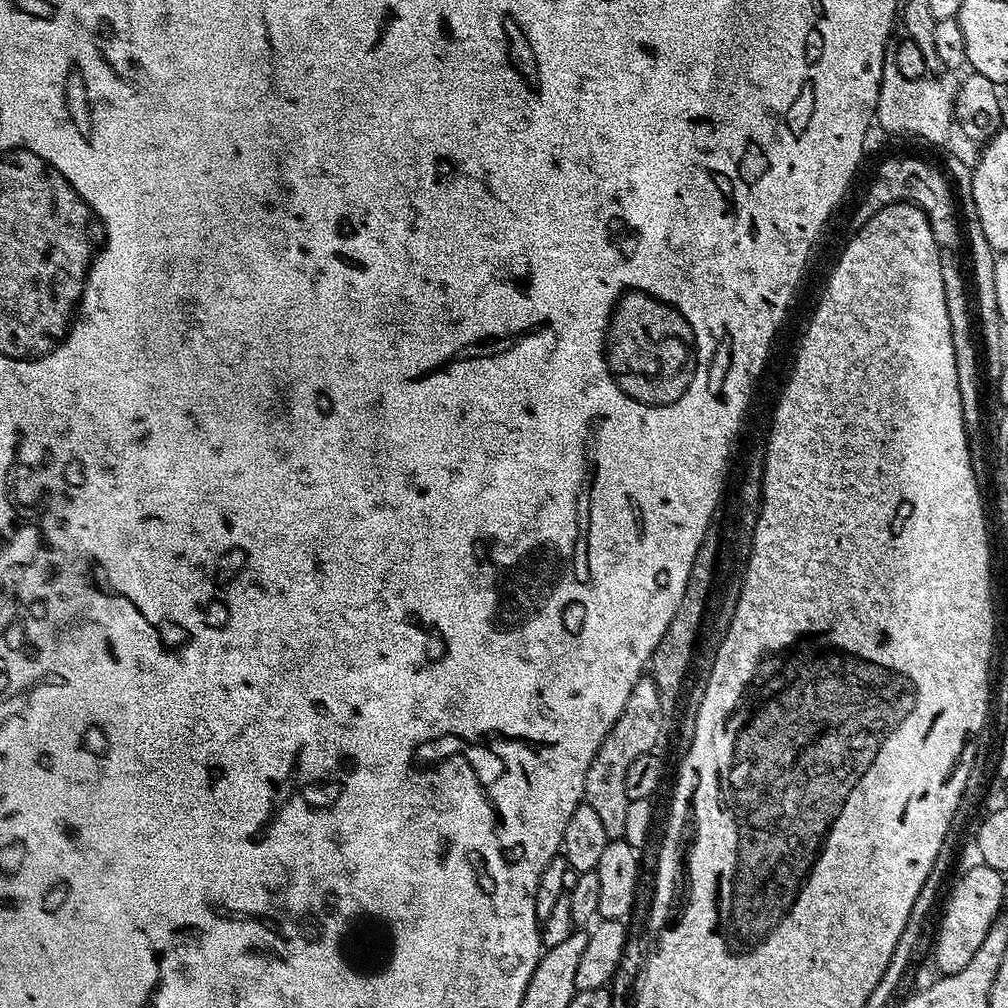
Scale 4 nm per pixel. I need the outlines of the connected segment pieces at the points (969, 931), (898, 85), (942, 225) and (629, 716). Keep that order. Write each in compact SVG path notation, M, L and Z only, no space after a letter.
M976 862L973 868L968 868L960 876L960 881L952 888L952 897L944 908L944 917L940 920L940 929L936 932L936 968L937 973L949 976L974 954L978 954L978 946L982 946L982 938L990 930L992 921L1001 915L1000 903L1004 900L1005 873Z
M895 46L884 49L884 69L882 70L882 82L878 90L878 102L876 103L875 123L881 124L888 132L893 132L896 136L917 136L920 140L925 140L928 144L944 144L954 132L954 92L947 88L940 78L906 78L898 71L898 62L894 58L898 55Z
M888 156L885 158L884 161L881 162L880 165L876 168L876 177L872 180L872 185L869 186L868 189L864 192L864 197L860 200L860 205L856 208L856 213L852 216L852 225L853 229L861 228L866 222L870 222L870 218L874 218L874 214L878 214L878 210L882 210L886 206L890 206L891 204L913 204L915 208L921 208L922 211L926 214L926 218L930 222L930 226L932 227L932 233L934 234L934 238L936 239L937 244L941 246L947 246L947 244L956 244L959 240L962 240L962 220L961 217L958 215L958 210L956 214L956 204L958 205L957 197L954 195L954 188L953 185L950 183L949 177L945 175L943 171L939 167L938 169L935 168L932 164L927 164L924 160L919 160L916 156Z
M651 675L641 676L622 714L606 734L598 754L594 754L590 770L586 770L583 803L598 813L609 840L621 839L626 830L626 810L629 802L626 794L626 770L630 770L630 762L634 762L634 758L657 747L655 744L659 742L660 731L664 728L664 716L666 709L662 706L662 698L658 698L658 686L652 681Z

